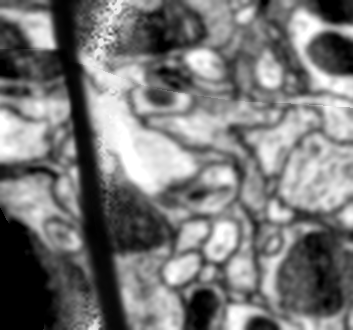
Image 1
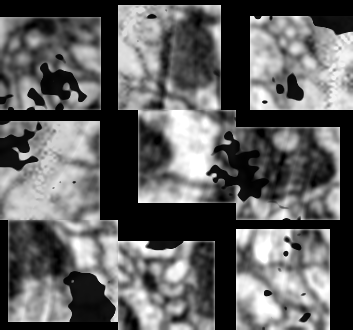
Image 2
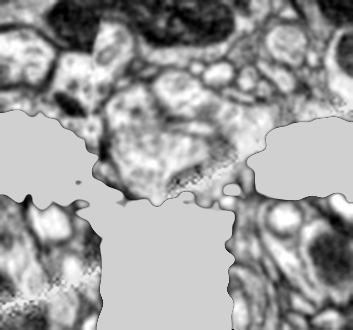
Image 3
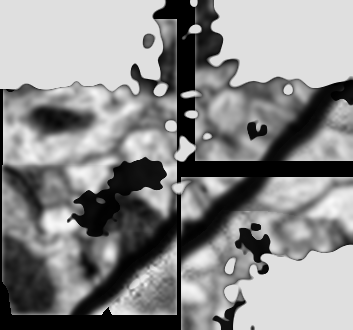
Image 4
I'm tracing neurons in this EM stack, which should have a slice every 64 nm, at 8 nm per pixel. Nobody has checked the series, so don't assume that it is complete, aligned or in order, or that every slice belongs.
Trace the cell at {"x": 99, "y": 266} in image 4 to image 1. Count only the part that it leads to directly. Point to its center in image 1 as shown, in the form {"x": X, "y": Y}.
{"x": 121, "y": 241}

